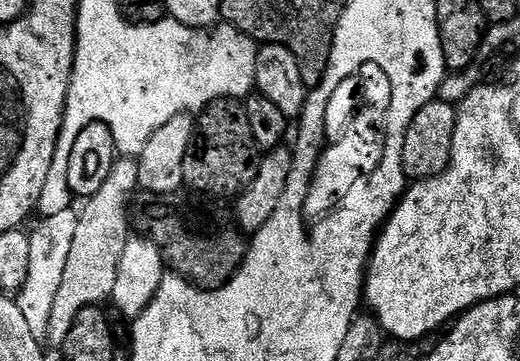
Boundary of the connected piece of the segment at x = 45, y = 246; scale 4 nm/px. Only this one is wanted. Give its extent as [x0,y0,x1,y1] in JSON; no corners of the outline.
[18,209,76,337]

